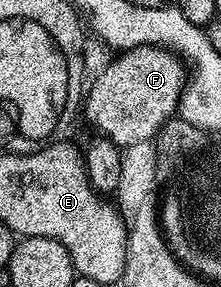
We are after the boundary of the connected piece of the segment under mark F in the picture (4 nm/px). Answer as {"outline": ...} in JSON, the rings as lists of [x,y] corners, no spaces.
{"outline":[[[136,46],[133,50],[126,50],[115,55],[116,59],[113,60],[112,63],[109,64],[108,67],[105,68],[104,71],[101,72],[100,75],[97,76],[96,79],[91,82],[86,90],[86,110],[88,106],[88,118],[93,122],[94,125],[97,126],[99,133],[103,135],[105,138],[112,139],[113,142],[116,143],[117,146],[121,148],[125,148],[130,145],[138,144],[139,142],[151,142],[153,139],[157,137],[157,134],[160,133],[160,130],[163,128],[165,122],[168,119],[171,119],[173,115],[177,113],[179,104],[180,104],[180,96],[184,93],[186,87],[186,66],[183,61],[173,51],[162,47],[162,46]]]}

